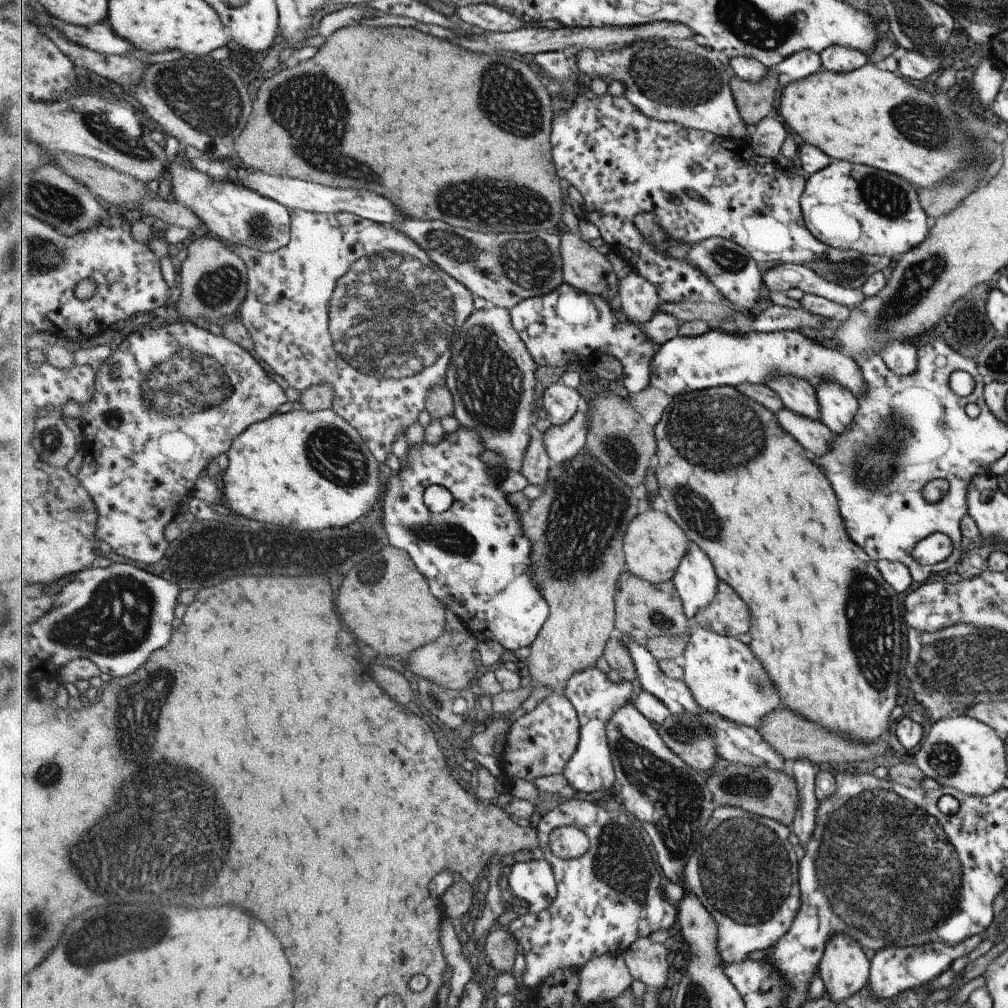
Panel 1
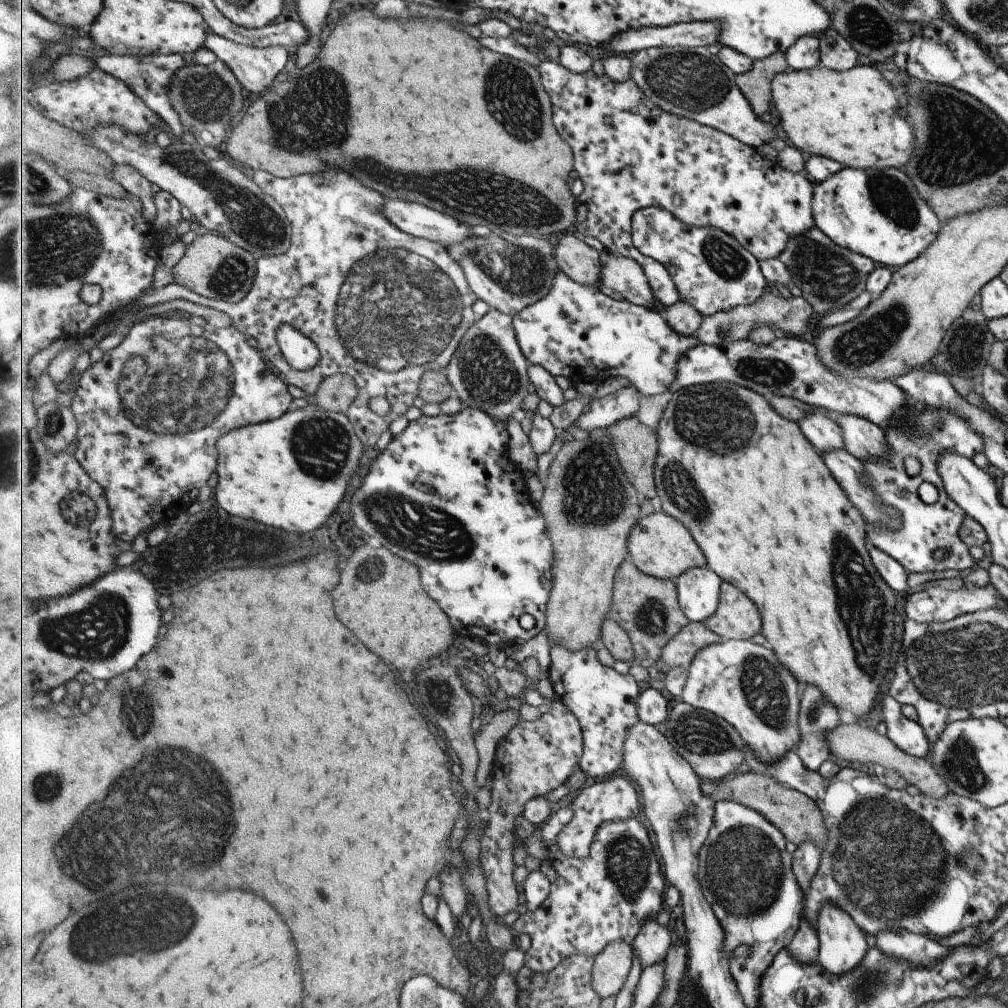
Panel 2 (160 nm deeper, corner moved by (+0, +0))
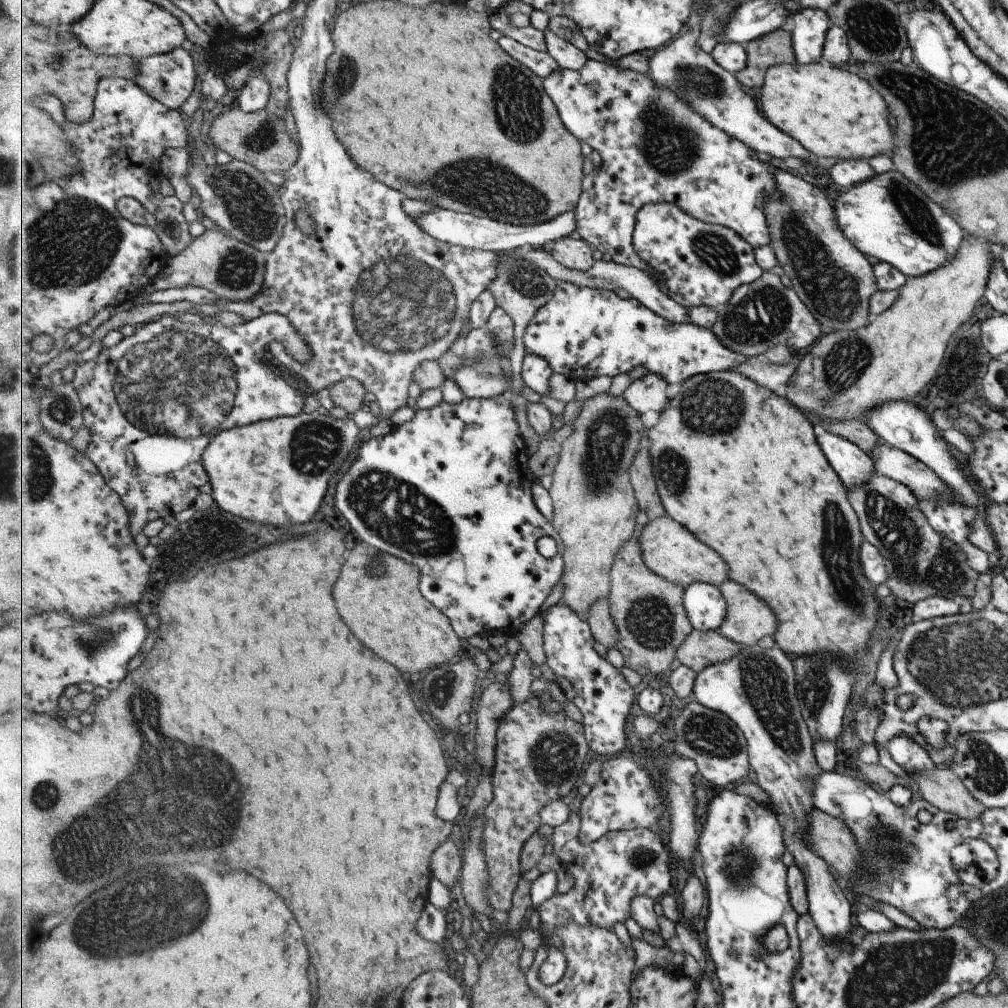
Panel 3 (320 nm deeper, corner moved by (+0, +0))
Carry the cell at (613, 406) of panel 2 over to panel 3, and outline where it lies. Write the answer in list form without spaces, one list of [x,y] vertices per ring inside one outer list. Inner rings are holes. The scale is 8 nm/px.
[[[647,373],[637,379],[624,394],[627,402],[643,416],[645,413],[657,411],[662,413],[675,392],[667,379],[660,374]]]

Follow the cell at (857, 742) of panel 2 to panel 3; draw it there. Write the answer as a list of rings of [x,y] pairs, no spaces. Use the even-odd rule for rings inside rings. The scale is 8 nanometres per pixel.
[[[949,768],[906,773],[917,784],[920,797],[944,813],[965,820],[978,819],[986,809],[967,792],[963,781]]]

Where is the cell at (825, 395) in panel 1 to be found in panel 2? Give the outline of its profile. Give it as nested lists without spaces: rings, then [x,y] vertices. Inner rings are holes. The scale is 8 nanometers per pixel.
[[[833,415],[840,428],[844,449],[860,461],[875,461],[890,454],[884,432],[872,422],[855,415]]]

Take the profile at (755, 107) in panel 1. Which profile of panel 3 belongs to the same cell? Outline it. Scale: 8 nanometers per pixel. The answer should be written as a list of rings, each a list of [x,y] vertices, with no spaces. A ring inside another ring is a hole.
[[[784,27],[765,36],[753,39],[746,47],[747,66],[737,73],[742,84],[752,89],[761,89],[767,71],[775,65],[796,62],[789,27]]]

